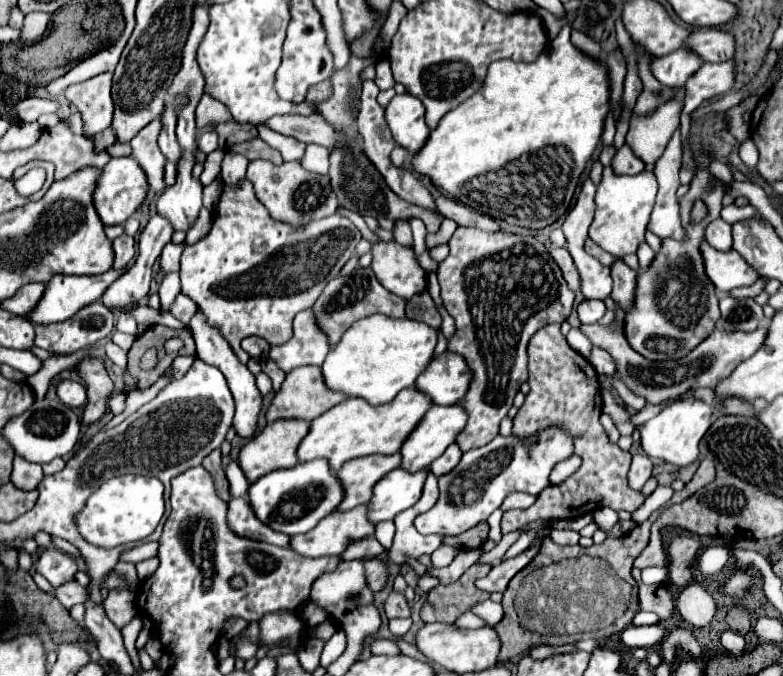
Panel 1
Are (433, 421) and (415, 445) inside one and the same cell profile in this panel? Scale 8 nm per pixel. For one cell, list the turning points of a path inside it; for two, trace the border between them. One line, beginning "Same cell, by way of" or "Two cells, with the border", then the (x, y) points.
Same cell, by way of (430, 436)

